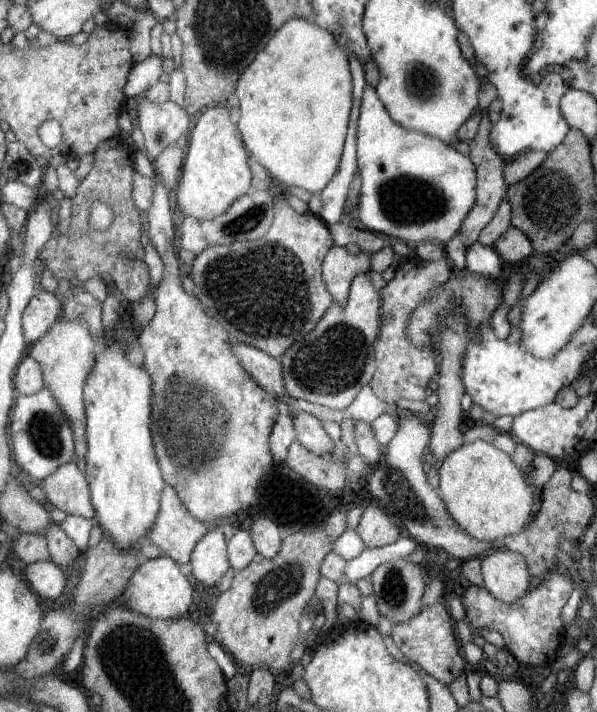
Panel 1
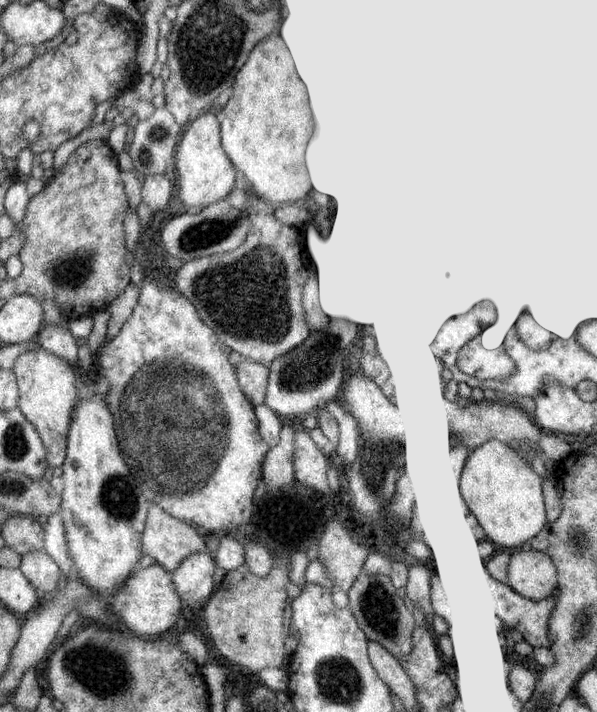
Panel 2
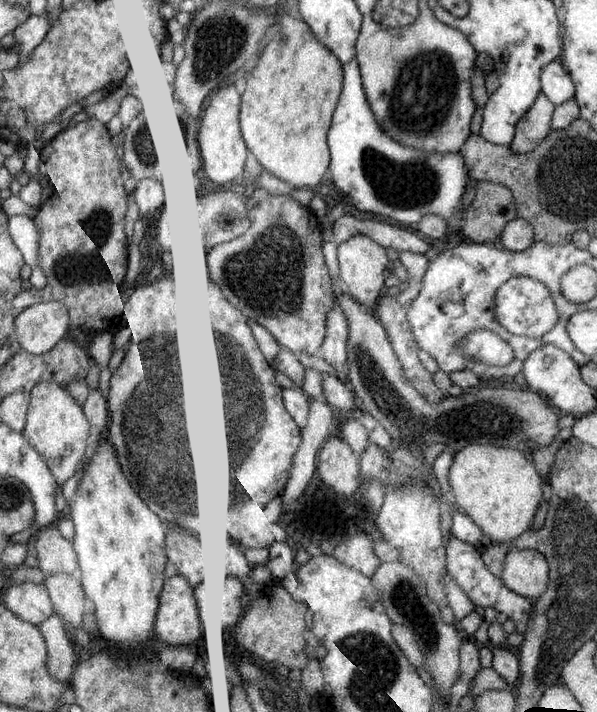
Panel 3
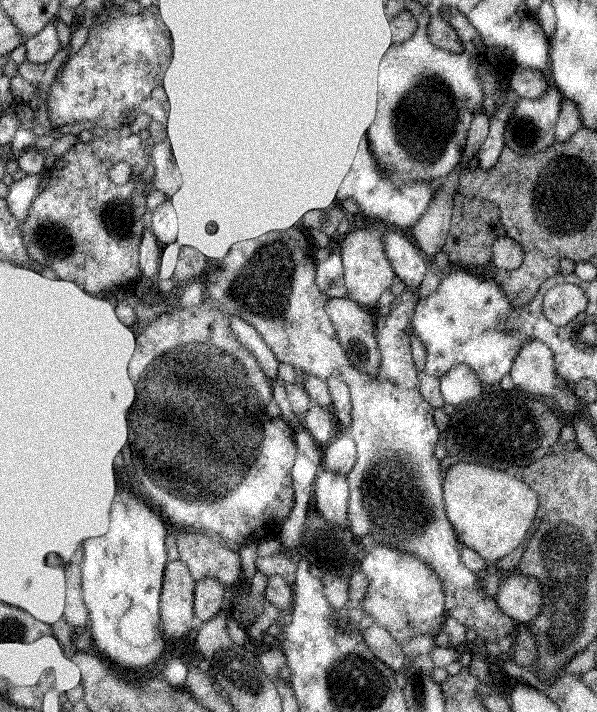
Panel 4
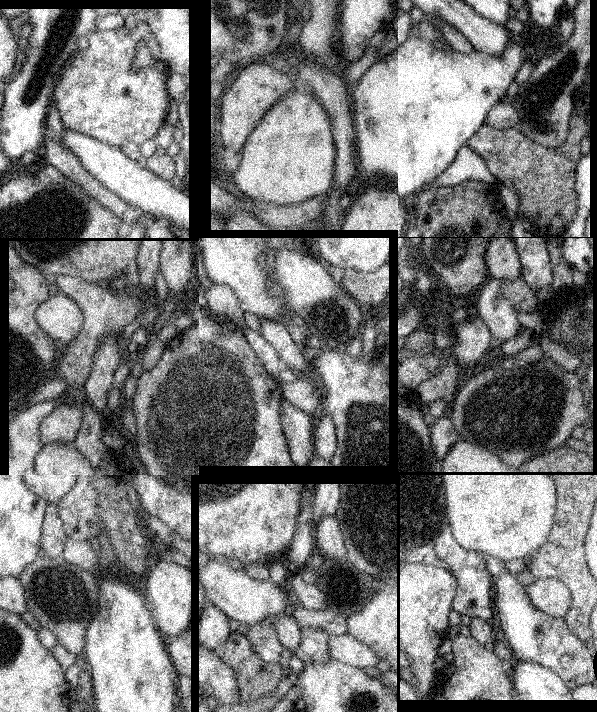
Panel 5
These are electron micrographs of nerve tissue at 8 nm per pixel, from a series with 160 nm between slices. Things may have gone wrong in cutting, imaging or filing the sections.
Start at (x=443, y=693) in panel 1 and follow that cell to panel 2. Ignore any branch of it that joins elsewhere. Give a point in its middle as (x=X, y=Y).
(x=387, y=668)

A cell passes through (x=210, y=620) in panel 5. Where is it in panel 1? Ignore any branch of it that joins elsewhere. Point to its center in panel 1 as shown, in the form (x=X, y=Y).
(x=209, y=564)

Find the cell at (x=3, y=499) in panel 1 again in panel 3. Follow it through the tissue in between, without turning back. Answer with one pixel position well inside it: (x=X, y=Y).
(x=56, y=555)

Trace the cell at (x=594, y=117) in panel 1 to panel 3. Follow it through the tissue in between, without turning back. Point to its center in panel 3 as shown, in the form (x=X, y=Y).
(x=557, y=85)

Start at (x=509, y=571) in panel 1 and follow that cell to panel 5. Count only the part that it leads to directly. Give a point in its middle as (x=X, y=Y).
(x=551, y=596)

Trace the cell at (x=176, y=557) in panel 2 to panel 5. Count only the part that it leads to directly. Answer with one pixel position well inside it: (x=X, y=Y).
(x=247, y=601)

